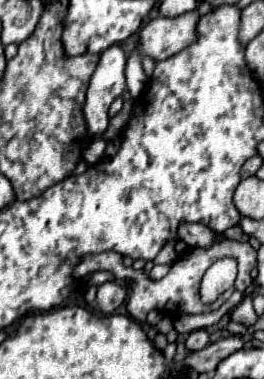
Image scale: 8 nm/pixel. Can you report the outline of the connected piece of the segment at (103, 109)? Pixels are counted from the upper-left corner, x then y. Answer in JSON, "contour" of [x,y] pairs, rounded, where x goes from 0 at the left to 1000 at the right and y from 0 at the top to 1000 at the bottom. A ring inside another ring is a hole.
{"contour":[[[424,119],[379,145],[371,177],[341,208],[341,230],[318,272],[318,314],[333,351],[371,367],[409,335],[409,282],[477,235],[470,208],[477,145],[447,119]]]}

